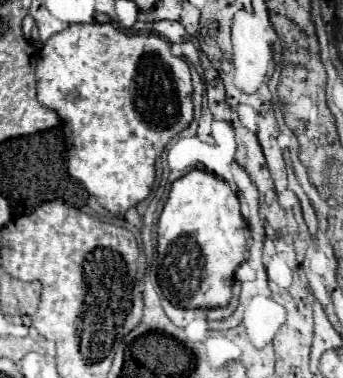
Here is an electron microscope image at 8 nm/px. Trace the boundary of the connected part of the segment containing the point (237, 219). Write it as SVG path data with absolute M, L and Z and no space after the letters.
M191 170L171 184L169 198L159 218L159 286L175 306L211 308L227 306L237 266L249 250L247 224L231 186L207 170Z

